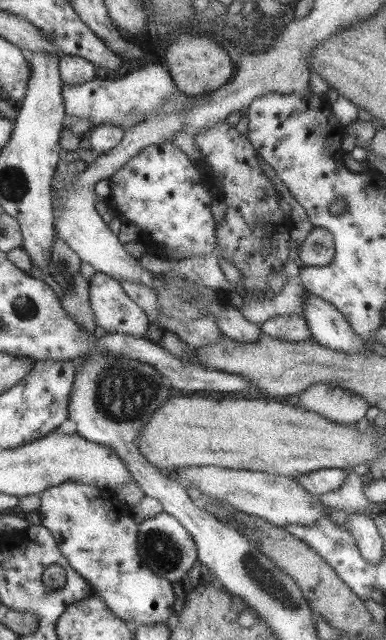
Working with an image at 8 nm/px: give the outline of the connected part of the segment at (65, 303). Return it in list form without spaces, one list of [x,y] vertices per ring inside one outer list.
[[[56,230],[53,237],[47,272],[62,290],[62,296],[59,298],[60,306],[64,314],[81,330],[87,332],[89,336],[100,337],[106,332],[95,323],[89,299],[89,281],[80,272],[82,262],[78,255],[58,238]]]

